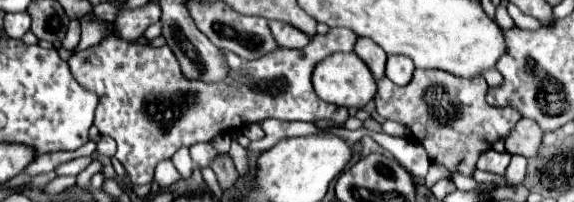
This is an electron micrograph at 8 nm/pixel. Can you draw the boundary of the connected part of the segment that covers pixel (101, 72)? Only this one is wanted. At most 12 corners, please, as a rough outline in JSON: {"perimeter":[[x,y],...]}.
{"perimeter":[[343,27],[223,83],[165,47],[109,35],[71,55],[131,183],[179,147],[241,125],[345,123],[313,67],[353,51]]}

